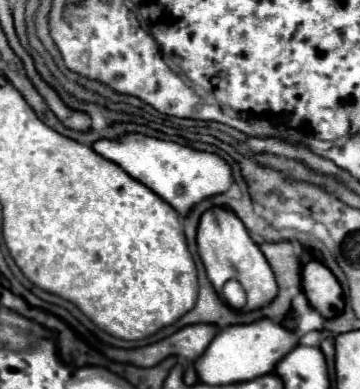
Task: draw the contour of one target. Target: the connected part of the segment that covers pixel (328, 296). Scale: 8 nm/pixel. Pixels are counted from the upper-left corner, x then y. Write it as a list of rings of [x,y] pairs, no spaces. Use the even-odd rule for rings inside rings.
[[[318,260],[302,266],[302,288],[314,310],[324,318],[336,318],[344,310],[342,288],[334,274]]]

